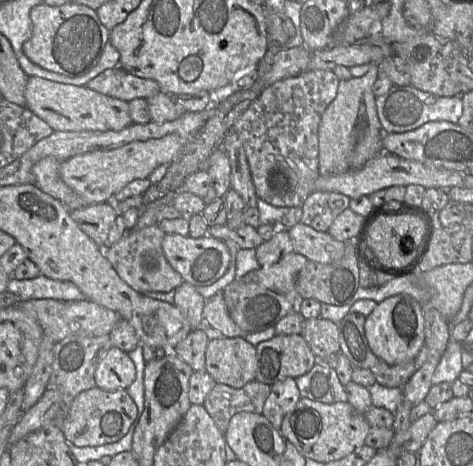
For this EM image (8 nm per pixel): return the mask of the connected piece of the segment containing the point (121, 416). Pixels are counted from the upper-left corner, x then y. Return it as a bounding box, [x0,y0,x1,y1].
[61,387,137,447]

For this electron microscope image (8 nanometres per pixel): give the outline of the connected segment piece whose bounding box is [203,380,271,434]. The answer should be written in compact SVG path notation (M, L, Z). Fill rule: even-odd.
M253 380L241 388L215 383L203 406L217 428L225 434L229 421L239 412L262 414L271 386Z

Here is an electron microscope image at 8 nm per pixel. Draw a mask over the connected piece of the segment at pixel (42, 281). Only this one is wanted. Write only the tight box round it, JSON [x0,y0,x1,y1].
[7,274,85,301]

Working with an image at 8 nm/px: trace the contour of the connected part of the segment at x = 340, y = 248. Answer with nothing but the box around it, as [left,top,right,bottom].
[288,222,346,264]

